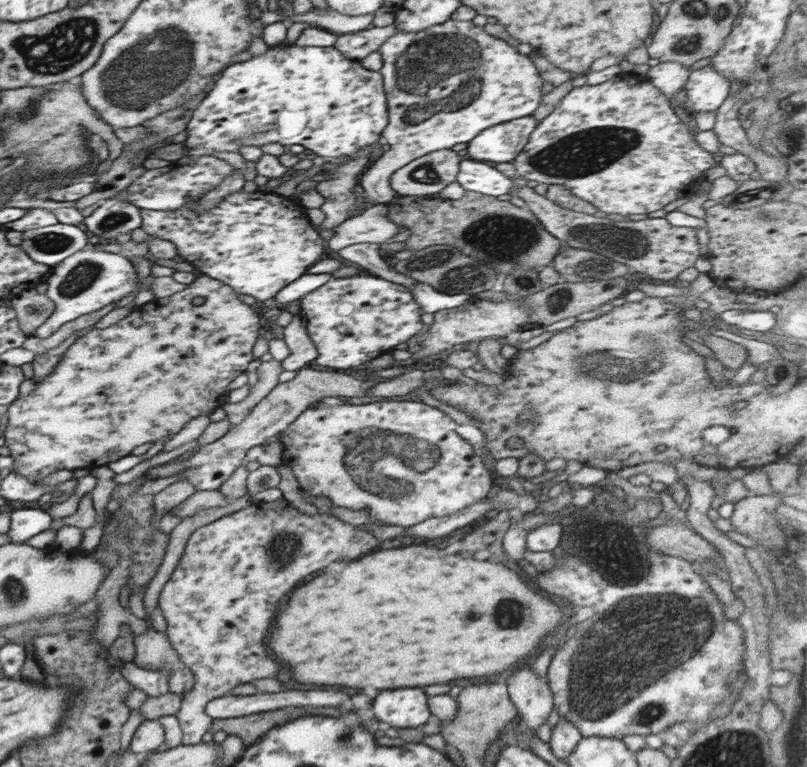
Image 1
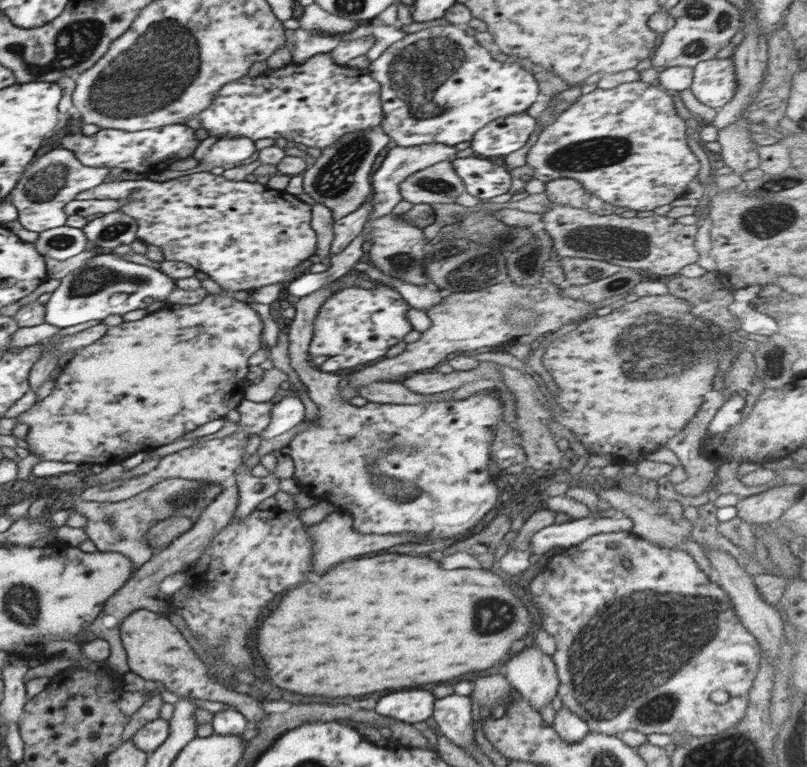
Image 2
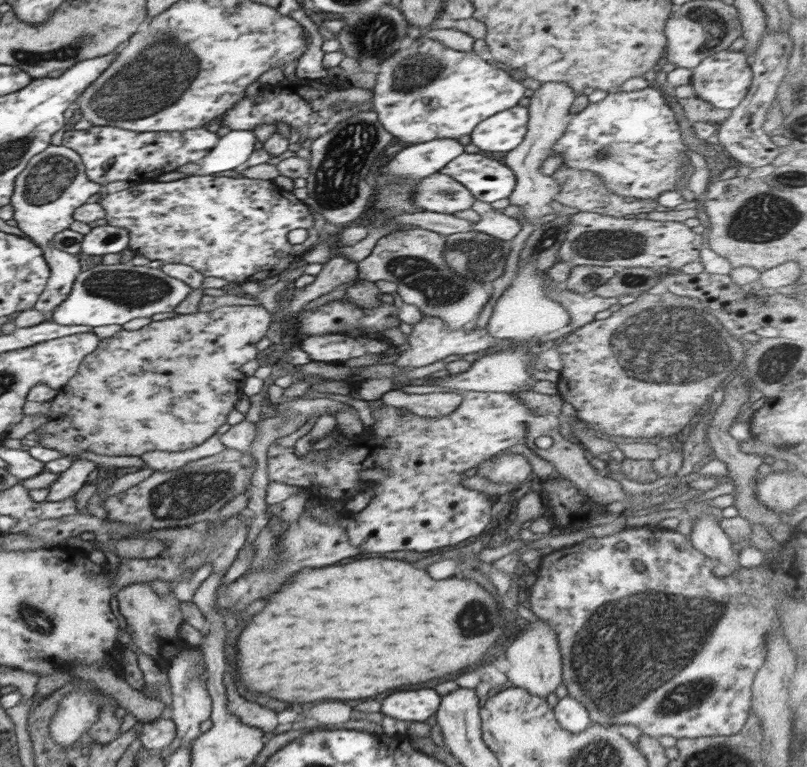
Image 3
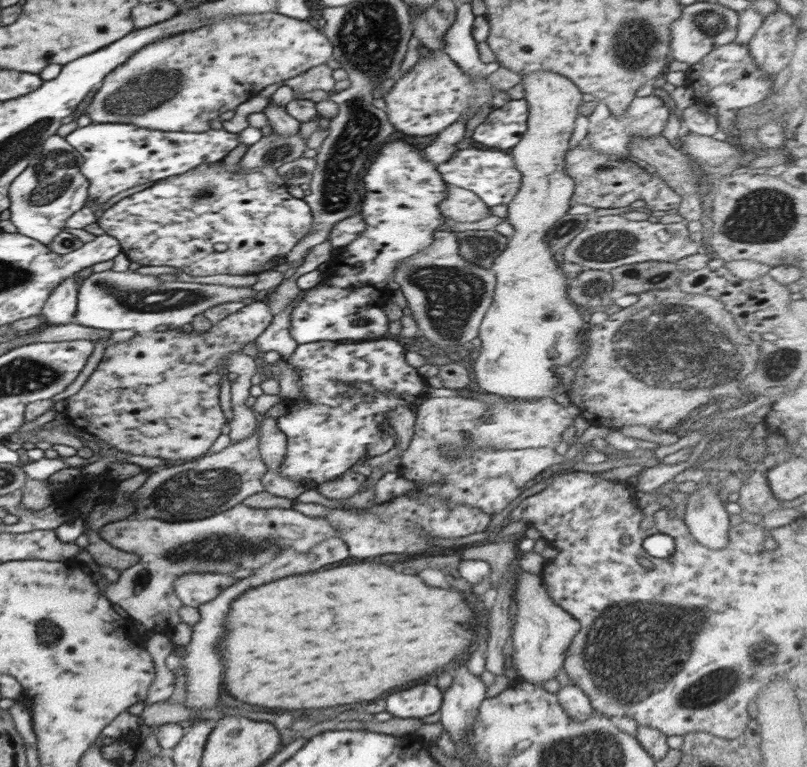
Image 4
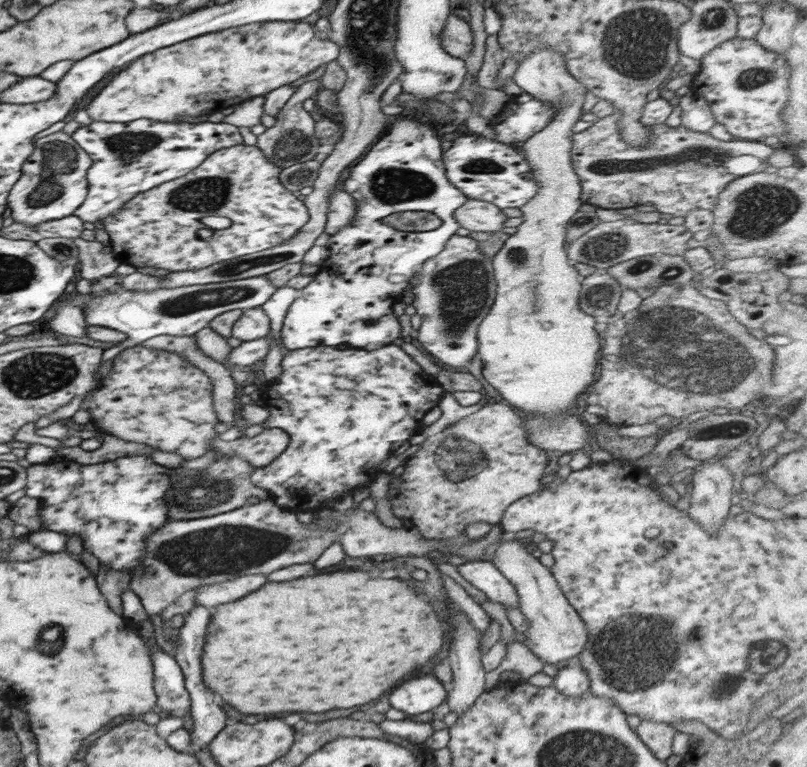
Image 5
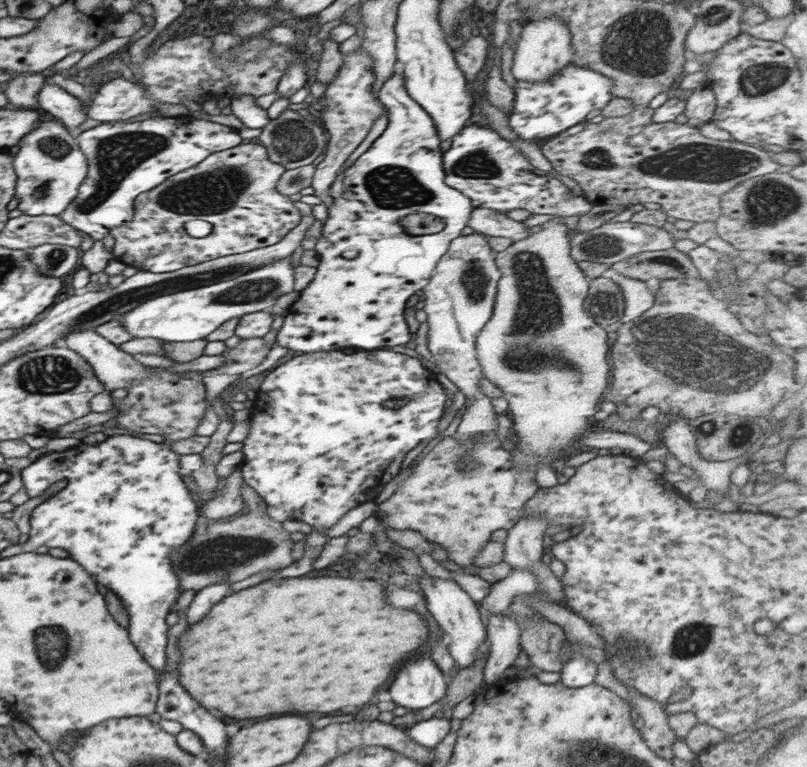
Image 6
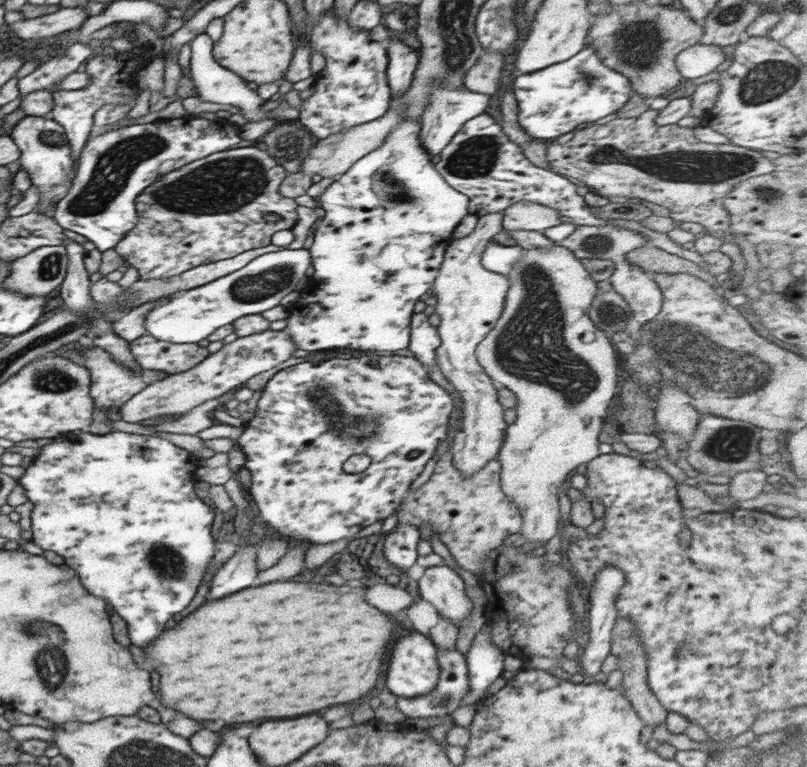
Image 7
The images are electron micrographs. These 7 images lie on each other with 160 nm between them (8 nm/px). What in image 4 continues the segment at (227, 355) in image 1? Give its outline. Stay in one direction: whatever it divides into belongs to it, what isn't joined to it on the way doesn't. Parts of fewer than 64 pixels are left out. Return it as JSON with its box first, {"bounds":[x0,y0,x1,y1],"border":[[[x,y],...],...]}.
{"bounds":[62,298,273,463],"border":[[[259,298],[250,305],[246,305],[241,310],[238,310],[238,312],[220,319],[220,322],[212,323],[211,328],[206,329],[204,333],[196,330],[190,331],[190,333],[184,333],[180,328],[169,329],[166,331],[154,331],[150,333],[136,333],[134,338],[131,338],[128,341],[109,345],[104,351],[102,360],[98,364],[94,373],[88,378],[85,385],[77,394],[66,400],[67,407],[62,413],[68,420],[68,424],[79,428],[80,431],[89,432],[93,436],[97,436],[100,440],[104,440],[104,442],[107,442],[110,446],[113,446],[122,452],[142,456],[157,456],[170,460],[171,463],[197,459],[211,449],[216,438],[222,434],[222,431],[220,431],[222,430],[222,426],[228,422],[228,420],[224,418],[218,400],[220,383],[222,383],[221,380],[225,378],[224,376],[221,376],[218,371],[222,368],[228,370],[228,365],[226,365],[226,362],[228,362],[227,354],[235,353],[236,351],[240,352],[245,344],[248,344],[248,342],[254,342],[256,338],[258,338],[258,336],[269,327],[272,319],[273,315],[270,313],[270,307],[268,307],[264,300]]]}

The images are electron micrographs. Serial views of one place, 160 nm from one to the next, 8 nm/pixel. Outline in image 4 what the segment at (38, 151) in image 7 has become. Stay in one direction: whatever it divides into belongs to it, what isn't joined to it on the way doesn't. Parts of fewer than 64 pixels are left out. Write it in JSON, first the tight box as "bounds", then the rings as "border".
{"bounds":[9,135,89,248],"border":[[[52,135],[43,142],[42,152],[30,161],[9,186],[10,222],[18,234],[34,238],[50,248],[50,242],[64,230],[65,222],[88,201],[89,182],[81,173],[83,156],[64,137]]]}

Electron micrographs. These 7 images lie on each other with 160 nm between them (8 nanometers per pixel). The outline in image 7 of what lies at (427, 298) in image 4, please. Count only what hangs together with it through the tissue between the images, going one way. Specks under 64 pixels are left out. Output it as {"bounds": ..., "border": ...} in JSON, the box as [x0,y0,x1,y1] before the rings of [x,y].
{"bounds":[431,213,509,476],"border":[[[501,213],[485,214],[479,217],[476,228],[469,236],[452,240],[431,289],[437,300],[434,314],[441,318],[437,326],[441,343],[436,349],[436,364],[446,380],[460,392],[463,400],[463,424],[460,432],[453,437],[450,450],[453,465],[463,476],[471,476],[482,470],[493,458],[497,458],[507,428],[504,421],[505,407],[499,401],[498,390],[493,380],[485,374],[475,353],[477,346],[501,317],[509,288],[507,276],[490,272],[481,264],[484,248],[502,228]]]}

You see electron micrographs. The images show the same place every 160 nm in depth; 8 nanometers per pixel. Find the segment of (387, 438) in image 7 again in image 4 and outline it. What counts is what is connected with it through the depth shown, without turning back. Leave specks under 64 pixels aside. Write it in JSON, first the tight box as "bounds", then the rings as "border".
{"bounds":[277,339,426,485],"border":[[[395,339],[366,340],[358,344],[309,342],[298,345],[289,359],[298,375],[299,388],[295,398],[287,399],[286,413],[277,419],[277,427],[287,436],[287,453],[277,471],[282,478],[294,482],[316,485],[351,470],[358,460],[369,456],[366,446],[382,436],[386,412],[395,406],[414,406],[419,404],[419,398],[426,396],[426,380],[408,365],[402,344]]]}

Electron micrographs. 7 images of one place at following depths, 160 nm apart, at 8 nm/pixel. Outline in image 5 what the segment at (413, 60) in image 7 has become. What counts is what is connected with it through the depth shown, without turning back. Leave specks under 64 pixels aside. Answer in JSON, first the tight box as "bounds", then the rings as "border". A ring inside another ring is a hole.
{"bounds":[281,110,468,351],"border":[[[405,110],[393,118],[387,127],[386,133],[380,136],[362,158],[348,170],[341,181],[342,189],[358,202],[355,217],[346,228],[330,236],[328,240],[330,256],[321,264],[314,280],[310,281],[308,286],[301,288],[301,294],[294,299],[286,313],[281,328],[281,339],[290,351],[309,349],[320,344],[342,346],[344,342],[350,348],[370,346],[368,350],[374,350],[401,338],[398,317],[394,315],[394,304],[400,300],[402,292],[409,288],[407,284],[420,271],[426,260],[440,254],[450,238],[461,228],[454,218],[454,211],[458,210],[468,198],[447,179],[445,164],[442,162],[443,151],[440,147],[443,137],[439,137],[436,133],[438,127],[424,122],[418,115],[412,115],[410,110]],[[406,210],[433,212],[442,220],[442,224],[430,232],[408,234],[408,232],[398,232],[382,222],[384,216]]]}

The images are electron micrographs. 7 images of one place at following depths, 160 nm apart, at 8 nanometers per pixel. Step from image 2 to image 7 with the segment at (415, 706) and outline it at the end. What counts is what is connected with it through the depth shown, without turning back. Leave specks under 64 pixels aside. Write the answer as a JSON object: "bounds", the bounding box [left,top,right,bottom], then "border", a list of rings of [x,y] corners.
{"bounds":[386,631,440,698],"border":[[[418,631],[406,632],[392,646],[392,664],[388,664],[386,686],[398,698],[414,698],[432,692],[437,687],[440,667],[437,659],[438,648],[427,635]]]}

